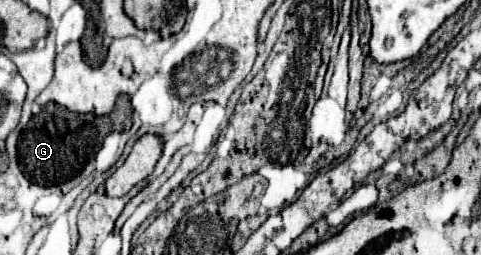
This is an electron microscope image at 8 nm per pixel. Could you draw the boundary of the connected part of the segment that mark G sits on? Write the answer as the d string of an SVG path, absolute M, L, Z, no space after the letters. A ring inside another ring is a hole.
M121 94L117 98L113 112L109 112L107 116L75 114L57 104L47 104L41 112L43 114L37 114L35 118L29 120L29 124L25 126L25 130L19 136L19 142L17 142L19 168L23 170L27 180L31 180L39 186L57 186L57 184L63 184L83 172L83 168L99 152L99 148L101 148L105 136L111 132L111 128L113 130L129 130L131 128L133 108L131 108L129 96Z

